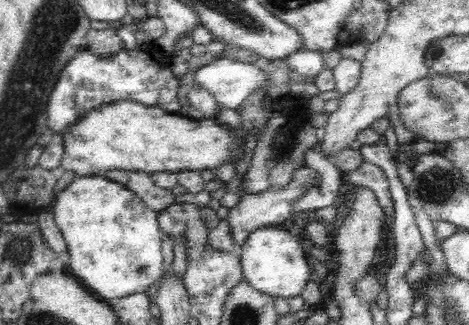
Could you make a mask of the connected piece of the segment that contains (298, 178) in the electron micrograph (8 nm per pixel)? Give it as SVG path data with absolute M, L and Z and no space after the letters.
M302 166L293 172L292 181L287 186L280 189L269 189L259 194L248 194L240 198L239 204L230 209L230 214L226 219L230 229L230 237L234 240L235 245L244 245L248 236L258 227L276 226L286 222L294 214L292 211L293 203L301 200L307 194L303 190L304 185L312 181L316 175L317 172L314 169Z

